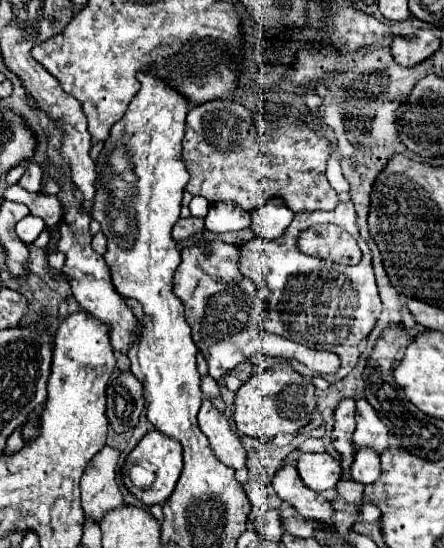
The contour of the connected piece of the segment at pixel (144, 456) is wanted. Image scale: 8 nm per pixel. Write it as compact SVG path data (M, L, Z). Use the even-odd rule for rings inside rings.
M150 430L150 432L136 444L136 448L128 454L126 464L124 464L124 468L122 468L122 482L124 482L124 486L128 488L128 492L130 492L132 496L136 496L142 504L154 506L154 504L164 504L164 500L172 494L172 490L174 490L174 486L176 486L176 482L178 482L178 478L180 478L180 472L182 472L182 446L180 446L174 438L170 438L170 436L166 436L166 434L158 432L158 430ZM144 460L146 460L146 462L152 462L152 464L158 468L158 472L156 472L156 482L154 482L150 488L140 490L140 488L132 486L132 482L130 482L130 478L128 478L128 466L134 466L134 464L144 462Z

